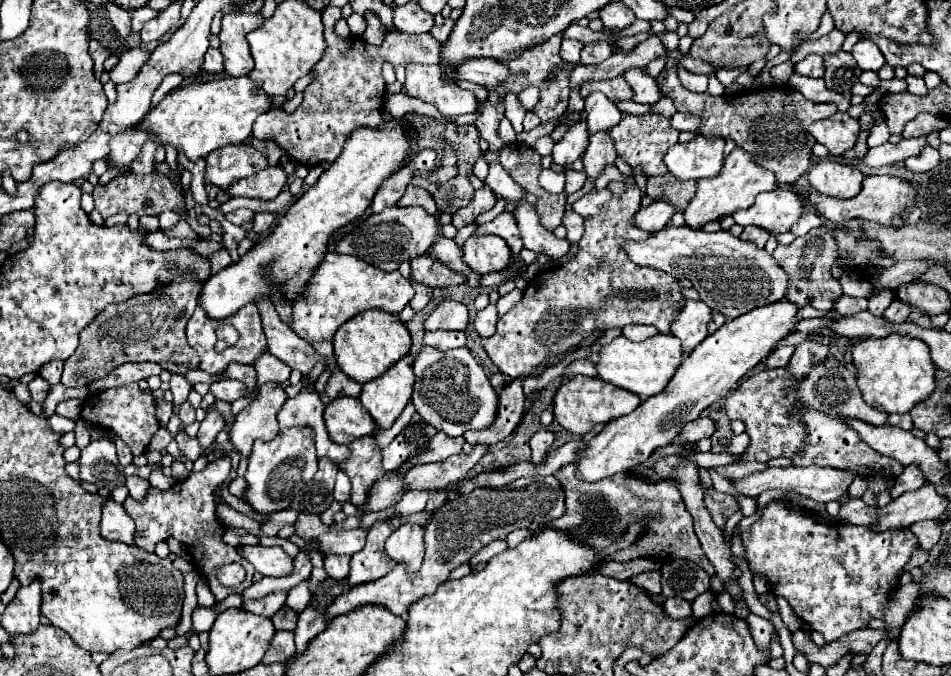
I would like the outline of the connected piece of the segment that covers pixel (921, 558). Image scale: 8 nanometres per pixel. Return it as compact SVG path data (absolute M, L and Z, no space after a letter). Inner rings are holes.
M915 547L911 557L909 557L909 561L907 561L907 564L903 568L903 573L915 567L921 567L923 563L927 563L927 557L929 557L929 551L923 551L921 547Z

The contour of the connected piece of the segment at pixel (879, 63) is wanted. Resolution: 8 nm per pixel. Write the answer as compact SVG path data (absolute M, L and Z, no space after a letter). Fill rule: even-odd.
M861 39L853 47L851 55L855 57L861 71L879 71L885 65L885 59L883 59L881 51L877 49L877 45L871 39Z

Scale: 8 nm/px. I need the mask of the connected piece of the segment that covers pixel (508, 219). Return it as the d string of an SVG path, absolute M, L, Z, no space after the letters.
M501 213L497 215L493 221L489 223L483 223L483 225L477 225L477 231L475 235L497 235L501 239L507 241L509 249L517 255L521 249L523 249L523 241L521 241L521 235L519 235L519 229L517 229L517 223L513 219L511 213Z

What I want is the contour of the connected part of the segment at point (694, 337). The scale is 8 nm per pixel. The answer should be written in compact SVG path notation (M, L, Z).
M687 299L679 319L671 325L675 337L681 339L683 353L691 355L693 349L707 337L707 323L713 319L713 311L703 301Z

